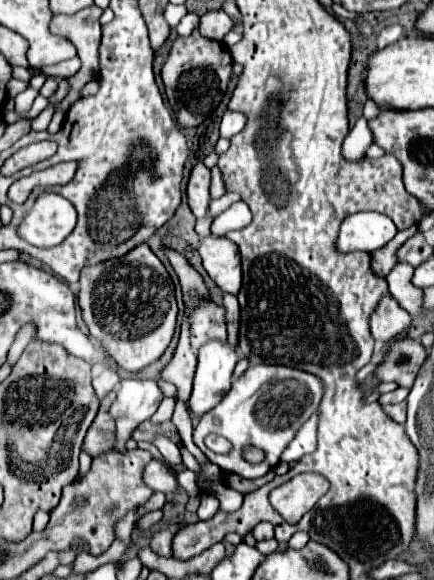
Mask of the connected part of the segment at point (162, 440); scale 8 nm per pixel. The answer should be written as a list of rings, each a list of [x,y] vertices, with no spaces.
[[[156,435],[152,443],[158,447],[158,451],[164,455],[164,459],[166,459],[168,463],[172,463],[172,465],[174,465],[174,463],[182,463],[182,457],[180,457],[178,447],[176,447],[166,435]]]

